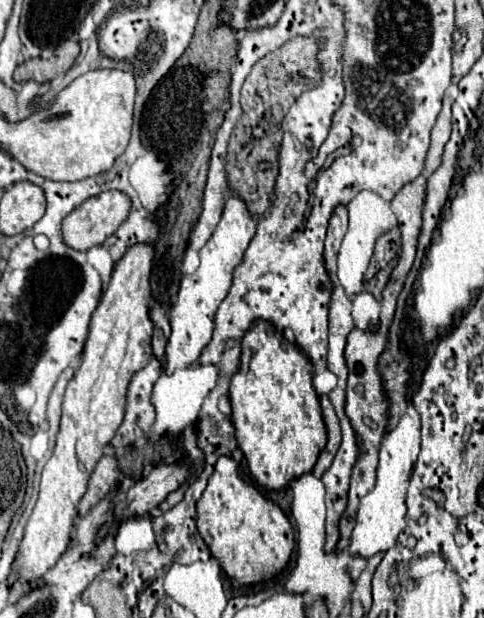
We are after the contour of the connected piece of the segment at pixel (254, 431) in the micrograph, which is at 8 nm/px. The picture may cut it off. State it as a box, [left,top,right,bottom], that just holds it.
[229,320,327,490]

